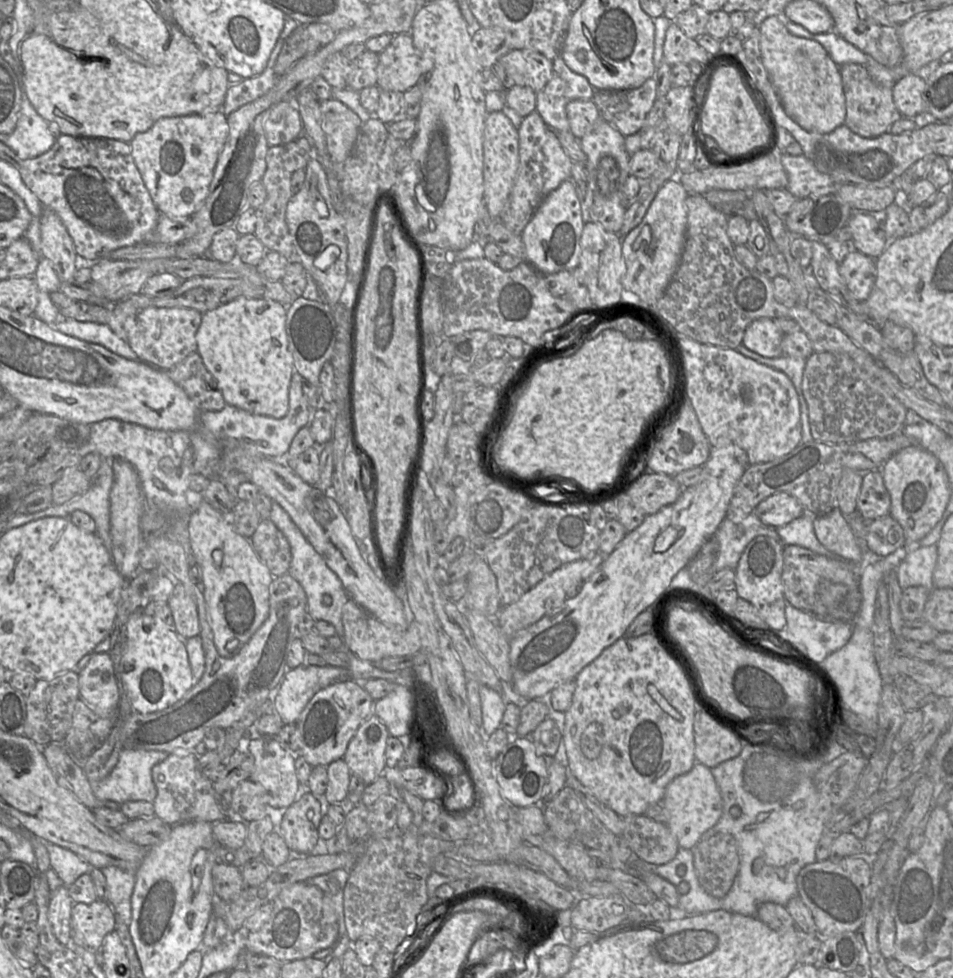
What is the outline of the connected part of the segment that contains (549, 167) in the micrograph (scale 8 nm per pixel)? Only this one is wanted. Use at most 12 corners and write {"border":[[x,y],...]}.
{"border":[[537,110],[517,129],[519,166],[500,220],[520,235],[573,161]]}

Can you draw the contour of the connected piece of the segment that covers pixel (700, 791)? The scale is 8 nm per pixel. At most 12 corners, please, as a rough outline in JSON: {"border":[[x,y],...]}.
{"border":[[696,762],[661,801],[679,847],[692,849],[720,819],[711,769]]}

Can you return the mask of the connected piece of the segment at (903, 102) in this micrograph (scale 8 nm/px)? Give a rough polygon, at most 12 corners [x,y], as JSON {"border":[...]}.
{"border":[[907,74],[892,86],[902,117],[924,115],[925,81]]}

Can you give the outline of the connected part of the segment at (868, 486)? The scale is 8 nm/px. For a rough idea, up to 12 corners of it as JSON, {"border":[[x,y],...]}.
{"border":[[880,470],[862,478],[857,511],[866,520],[889,514]]}

